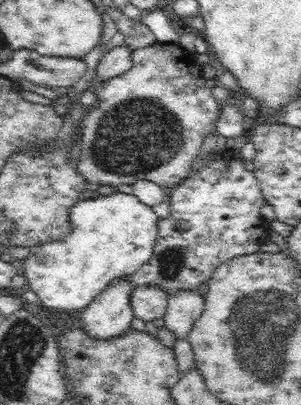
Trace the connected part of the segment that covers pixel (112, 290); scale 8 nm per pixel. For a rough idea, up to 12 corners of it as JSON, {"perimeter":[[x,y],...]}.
{"perimeter":[[117,278],[83,311],[91,338],[130,327],[131,280]]}

